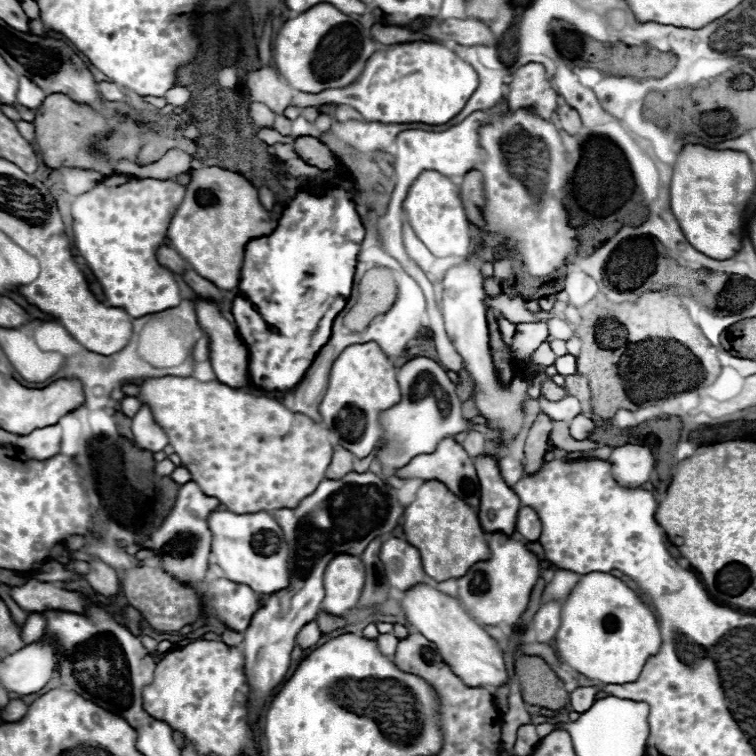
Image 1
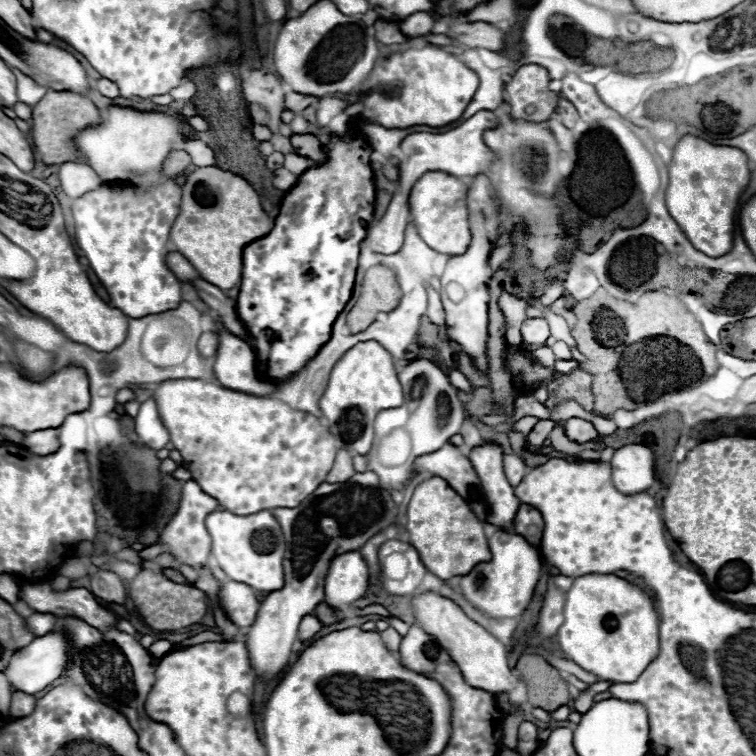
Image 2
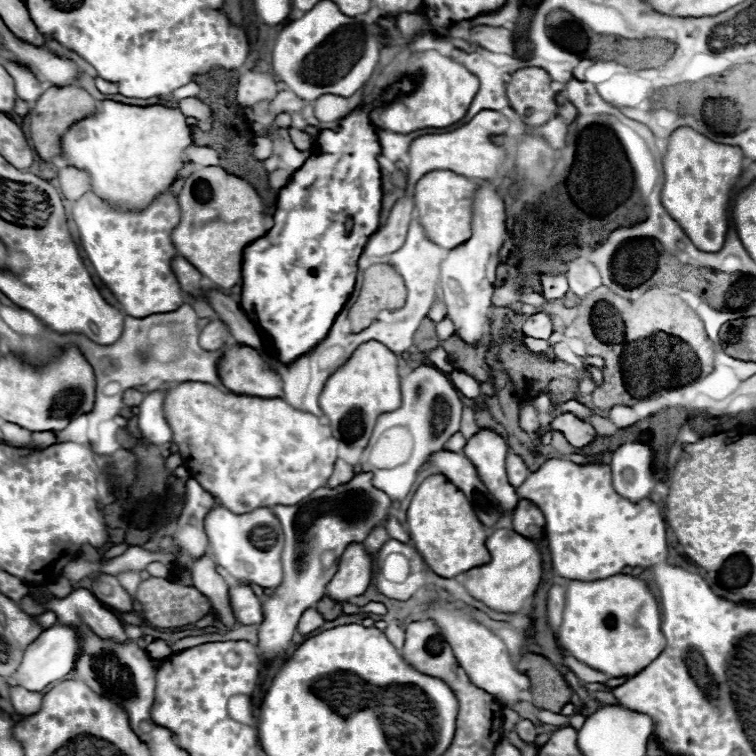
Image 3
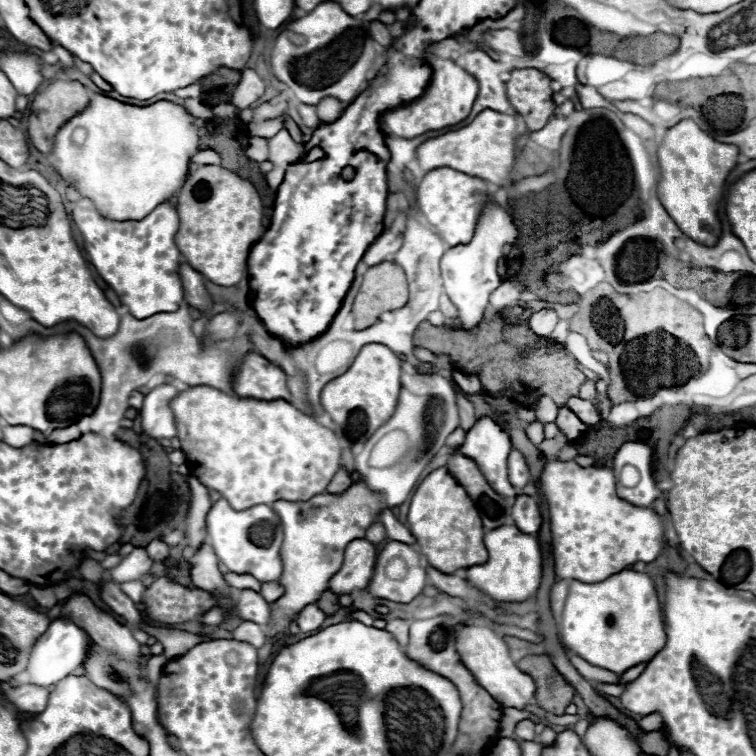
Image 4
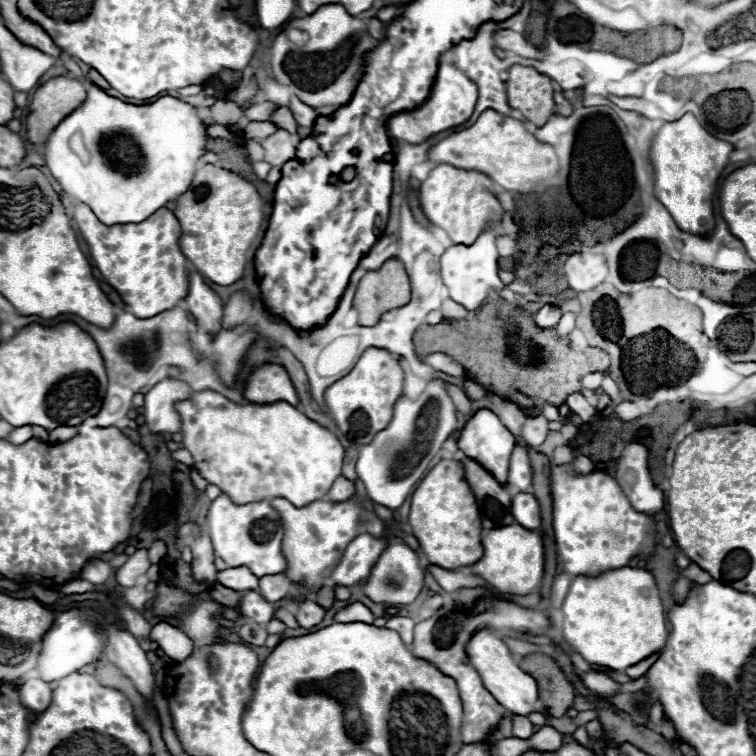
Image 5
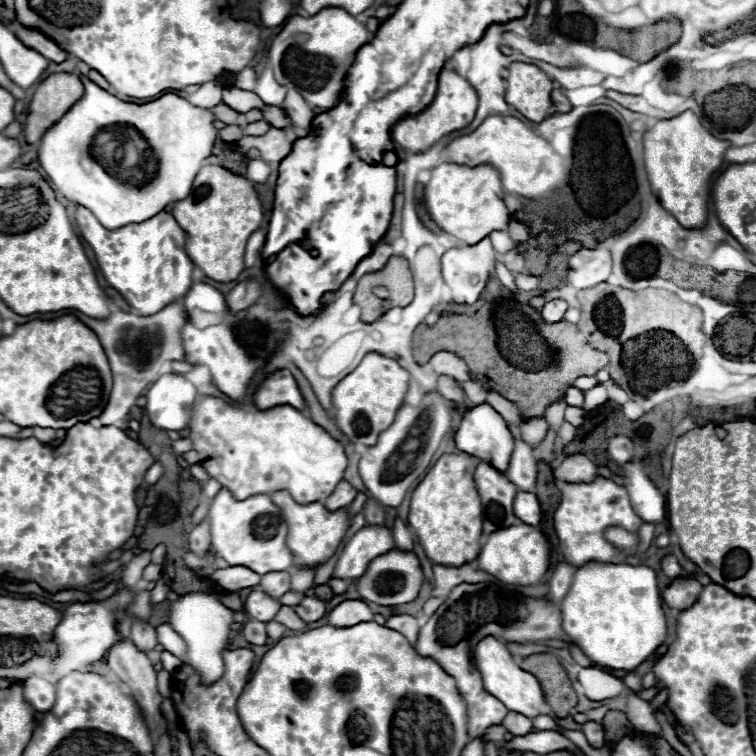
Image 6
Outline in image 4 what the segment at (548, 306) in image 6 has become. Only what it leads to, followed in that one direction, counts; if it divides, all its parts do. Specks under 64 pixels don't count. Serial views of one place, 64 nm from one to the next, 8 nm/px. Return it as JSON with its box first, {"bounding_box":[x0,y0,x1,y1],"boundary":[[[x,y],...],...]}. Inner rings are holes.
{"bounding_box":[528,310,558,338],"boundary":[[[552,310],[534,312],[534,314],[528,318],[530,330],[532,330],[536,336],[540,336],[540,338],[550,338],[556,322],[558,322],[558,316],[556,316],[556,312],[552,312]]]}

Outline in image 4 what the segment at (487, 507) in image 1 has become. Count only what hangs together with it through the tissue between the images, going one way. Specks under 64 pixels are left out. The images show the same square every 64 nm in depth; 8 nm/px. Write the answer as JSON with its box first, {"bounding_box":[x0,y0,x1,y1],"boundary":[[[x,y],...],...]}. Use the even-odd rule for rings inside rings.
{"bounding_box":[460,418,514,498],"boundary":[[[490,418],[478,420],[466,434],[460,452],[470,456],[480,468],[480,472],[490,480],[490,486],[506,498],[514,498],[514,486],[508,482],[508,454],[512,450],[510,436]]]}

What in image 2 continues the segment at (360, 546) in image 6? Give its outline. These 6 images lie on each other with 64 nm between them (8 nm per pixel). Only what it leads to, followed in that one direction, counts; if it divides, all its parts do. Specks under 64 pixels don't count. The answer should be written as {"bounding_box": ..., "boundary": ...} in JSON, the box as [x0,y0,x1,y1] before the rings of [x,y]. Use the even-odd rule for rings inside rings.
{"bounding_box":[326,552,368,610],"boundary":[[[346,552],[336,556],[326,574],[326,604],[334,610],[350,606],[366,594],[368,566],[360,552]]]}

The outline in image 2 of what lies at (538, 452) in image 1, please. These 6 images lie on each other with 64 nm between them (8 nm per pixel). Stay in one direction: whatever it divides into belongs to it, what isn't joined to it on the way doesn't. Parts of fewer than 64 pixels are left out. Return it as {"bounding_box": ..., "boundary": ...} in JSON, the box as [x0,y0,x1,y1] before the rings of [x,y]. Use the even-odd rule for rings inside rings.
{"bounding_box":[528,424,552,454],"boundary":[[[536,424],[536,426],[532,428],[532,432],[528,434],[528,450],[538,454],[540,448],[544,446],[544,440],[546,440],[548,434],[550,434],[550,430],[552,430],[550,424]]]}

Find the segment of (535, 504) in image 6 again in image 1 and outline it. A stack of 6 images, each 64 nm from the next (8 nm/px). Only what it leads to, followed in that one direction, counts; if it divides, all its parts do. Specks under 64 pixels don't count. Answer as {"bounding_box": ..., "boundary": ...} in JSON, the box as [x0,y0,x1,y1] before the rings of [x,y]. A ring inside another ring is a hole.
{"bounding_box":[516,506,542,542],"boundary":[[[530,506],[520,508],[518,520],[516,520],[516,532],[522,534],[522,538],[528,542],[536,542],[540,538],[542,522],[540,522],[538,514],[534,512],[534,508],[530,508]]]}

